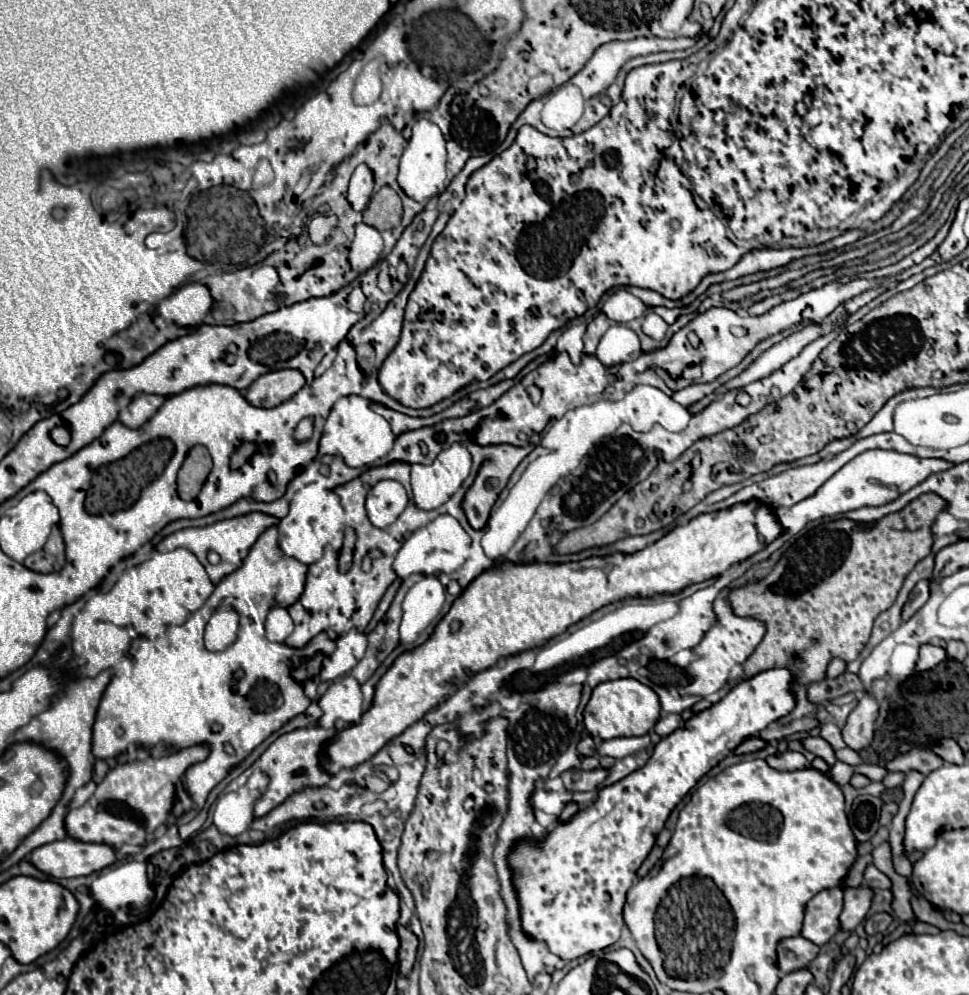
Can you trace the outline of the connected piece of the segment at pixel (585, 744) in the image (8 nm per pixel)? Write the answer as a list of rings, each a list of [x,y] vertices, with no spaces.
[[[591,735],[583,737],[583,739],[579,741],[577,749],[579,749],[579,753],[581,753],[583,757],[595,757],[595,755],[597,755],[597,749],[595,749],[595,743],[593,743],[593,737],[591,737]]]

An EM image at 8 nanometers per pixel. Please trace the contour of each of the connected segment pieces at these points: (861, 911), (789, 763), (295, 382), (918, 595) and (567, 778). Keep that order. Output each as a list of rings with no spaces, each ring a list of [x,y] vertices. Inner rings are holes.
[[[863,881],[855,889],[845,889],[845,905],[841,913],[841,927],[847,931],[853,931],[867,915],[869,905],[873,901],[873,889],[867,881]]]
[[[787,750],[781,755],[768,756],[765,761],[769,767],[779,769],[779,771],[797,771],[811,765],[803,753],[791,750]]]
[[[297,369],[271,371],[261,375],[249,385],[245,399],[255,407],[271,409],[293,397],[303,385],[305,385],[305,377]]]
[[[924,579],[919,581],[915,589],[911,591],[911,595],[909,595],[909,601],[907,601],[907,605],[905,605],[905,609],[903,609],[903,621],[905,619],[909,619],[925,601],[929,599],[930,596],[930,579]]]
[[[597,767],[593,771],[583,771],[583,769],[569,769],[561,775],[567,791],[595,791],[601,787],[605,777],[609,775],[609,769]]]

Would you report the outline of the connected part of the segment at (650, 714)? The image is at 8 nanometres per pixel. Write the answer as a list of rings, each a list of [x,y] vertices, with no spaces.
[[[615,679],[615,681],[605,681],[599,683],[593,689],[593,695],[585,707],[583,721],[587,731],[595,739],[615,739],[615,737],[633,737],[633,735],[645,735],[653,725],[657,723],[661,715],[661,703],[657,693],[639,683],[637,679]]]

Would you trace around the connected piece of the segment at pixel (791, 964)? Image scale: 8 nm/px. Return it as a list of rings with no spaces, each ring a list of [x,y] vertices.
[[[797,935],[797,937],[789,937],[783,939],[777,947],[777,963],[781,973],[791,973],[797,969],[807,969],[809,963],[817,957],[819,947],[811,941],[807,941],[805,937]]]

